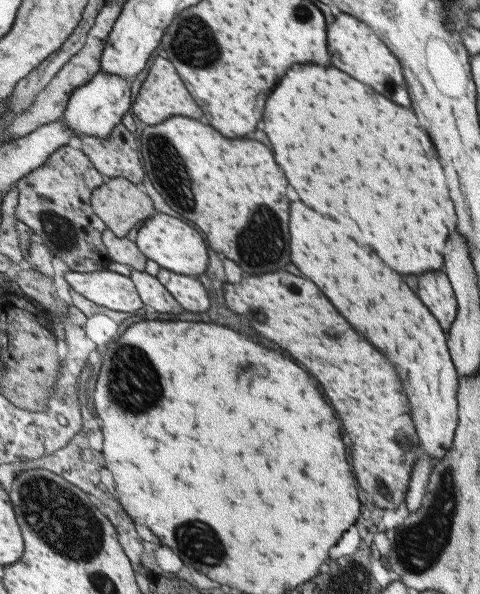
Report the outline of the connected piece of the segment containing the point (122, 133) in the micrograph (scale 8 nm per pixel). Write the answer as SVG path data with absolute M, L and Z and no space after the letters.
M123 122L114 127L113 134L106 138L79 136L81 150L106 178L124 177L140 185L147 172L144 172L136 150L136 138L138 136L132 134Z

